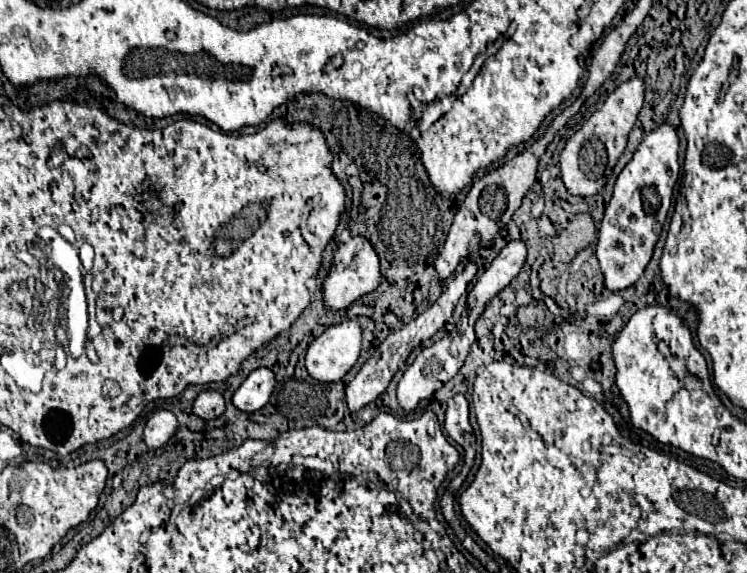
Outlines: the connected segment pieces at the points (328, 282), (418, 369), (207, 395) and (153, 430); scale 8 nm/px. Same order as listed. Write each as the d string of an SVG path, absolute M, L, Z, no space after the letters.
M353 237L349 243L341 243L333 257L333 267L325 277L323 283L323 297L327 307L333 311L349 307L355 299L359 299L365 293L371 293L381 283L381 269L379 269L379 255L369 239L365 237Z
M465 309L455 329L449 335L445 335L443 339L431 343L429 347L423 347L423 351L415 357L415 361L405 369L405 373L397 385L397 399L405 411L415 409L421 399L431 397L443 383L447 383L451 377L455 377L459 373L471 345L476 340L474 325L473 327L467 327L467 325L469 325L469 311Z
M213 389L201 391L193 405L193 413L199 415L201 419L217 419L223 415L223 411L225 411L225 399L219 391Z
M161 409L157 411L147 423L145 423L145 433L143 433L143 441L147 443L147 447L151 449L159 449L163 447L171 435L177 431L177 419L171 411Z

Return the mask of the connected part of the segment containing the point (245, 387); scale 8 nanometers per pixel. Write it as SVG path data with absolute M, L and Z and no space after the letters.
M259 367L249 373L249 377L241 383L241 387L233 395L233 405L245 413L259 411L267 405L271 393L275 389L275 373L267 367Z

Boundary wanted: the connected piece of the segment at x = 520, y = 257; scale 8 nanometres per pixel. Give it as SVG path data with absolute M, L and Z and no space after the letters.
M509 241L501 253L501 257L495 257L493 263L485 269L485 275L481 281L489 281L499 285L501 289L507 287L511 283L513 277L519 275L523 263L525 263L525 257L527 257L527 247L523 241Z

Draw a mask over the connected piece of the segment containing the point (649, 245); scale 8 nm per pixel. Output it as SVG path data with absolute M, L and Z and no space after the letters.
M663 123L643 137L633 159L623 167L615 181L613 197L607 203L597 243L597 259L605 275L609 291L621 291L633 285L647 263L651 261L653 247L659 239L667 211L671 205L673 185L679 179L679 137L677 131Z

